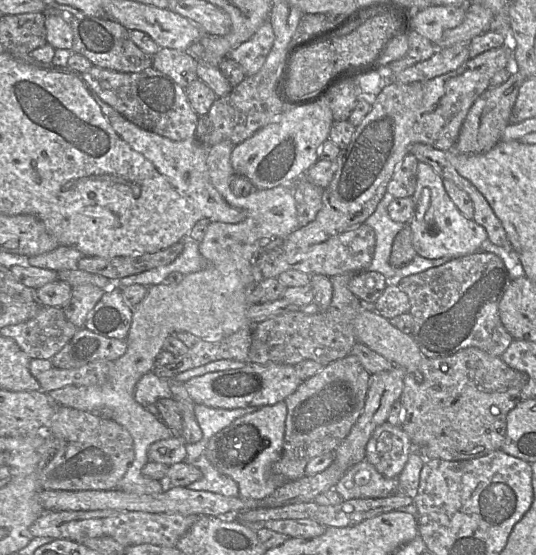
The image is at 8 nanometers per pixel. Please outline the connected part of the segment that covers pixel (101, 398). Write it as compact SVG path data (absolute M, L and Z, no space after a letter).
M224 140L208 148L207 165L213 186L230 206L246 211L246 219L236 224L211 222L199 243L199 252L206 262L205 268L184 275L177 285L161 283L148 287L144 299L133 308L132 323L126 338L127 351L111 363L108 380L103 385L71 385L48 393L55 403L64 407L90 413L107 408L111 411L111 419L129 431L134 442L135 458L114 489L139 494L160 494L166 490L165 482L145 477L142 469L149 462L149 447L157 441L171 438L174 433L134 398L137 383L155 367L155 359L164 349L166 339L184 331L201 340L215 341L252 325L246 315L248 296L258 281L265 279L255 266L260 251L257 241L267 237L285 238L300 228L290 186L255 189L245 197L232 192L230 182L235 171L231 154L235 146L231 141Z

